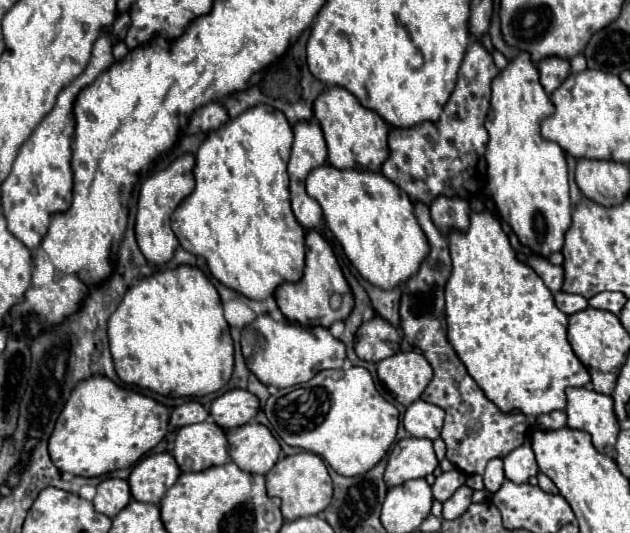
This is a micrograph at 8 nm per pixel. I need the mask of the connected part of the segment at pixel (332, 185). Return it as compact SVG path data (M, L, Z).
M323 164L317 170L311 170L311 174L307 176L307 194L319 202L329 230L341 242L349 262L367 282L389 290L399 286L401 282L407 282L413 274L417 274L423 258L429 254L429 242L415 220L409 196L399 186L389 182L381 172L337 170L329 164Z

